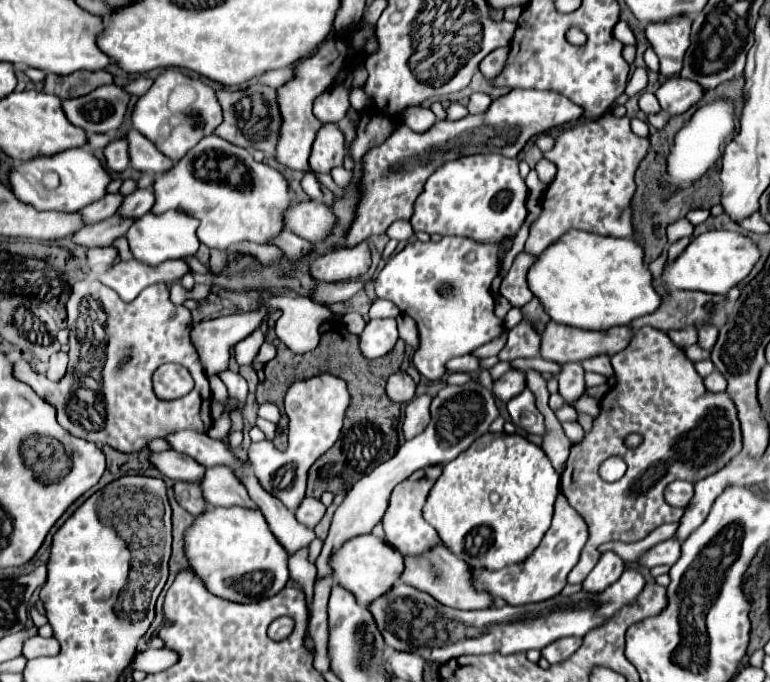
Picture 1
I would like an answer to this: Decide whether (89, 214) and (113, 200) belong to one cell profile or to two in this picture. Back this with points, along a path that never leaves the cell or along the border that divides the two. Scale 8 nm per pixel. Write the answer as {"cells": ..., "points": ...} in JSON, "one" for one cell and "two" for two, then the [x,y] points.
{"cells":"one","points":[[101,214]]}

